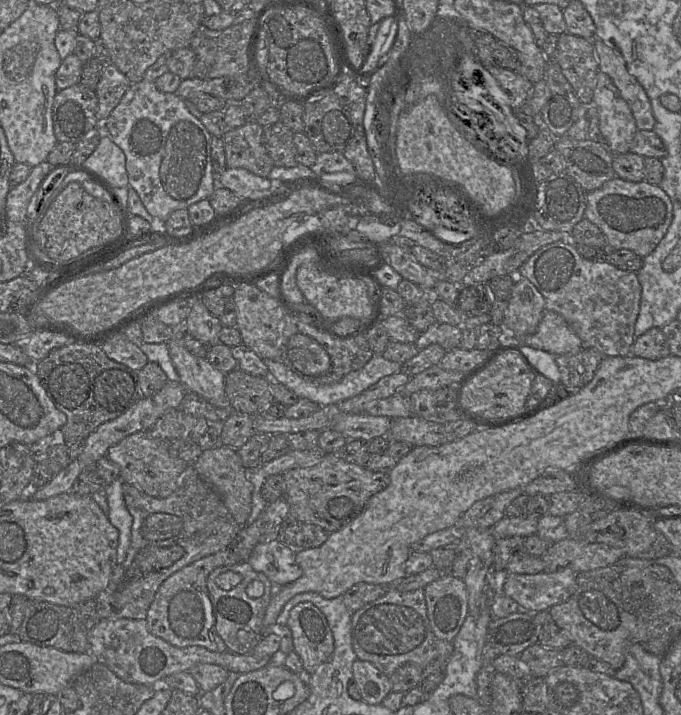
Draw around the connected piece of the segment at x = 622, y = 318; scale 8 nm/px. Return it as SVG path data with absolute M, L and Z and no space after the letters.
M562 241L543 246L519 268L543 295L545 309L561 315L570 329L581 339L583 348L595 348L604 356L628 356L636 339L636 320L640 311L642 288L637 273L622 270L609 262L593 262L583 258L569 243Z

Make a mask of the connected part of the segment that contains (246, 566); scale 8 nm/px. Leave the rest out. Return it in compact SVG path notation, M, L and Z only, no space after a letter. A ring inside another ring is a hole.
M242 561L214 569L208 576L207 588L213 606L215 629L225 642L228 651L235 654L252 653L264 636L264 617L277 587L272 584L265 574L254 570L248 561ZM226 571L233 571L242 576L242 581L231 590L224 590L217 584L217 578ZM254 580L259 580L264 584L264 594L259 598L251 598L246 592L247 585Z

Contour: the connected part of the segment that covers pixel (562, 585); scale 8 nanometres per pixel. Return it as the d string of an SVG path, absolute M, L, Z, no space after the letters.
M563 568L537 574L507 574L502 592L515 600L522 610L540 612L566 601L576 585L577 573Z

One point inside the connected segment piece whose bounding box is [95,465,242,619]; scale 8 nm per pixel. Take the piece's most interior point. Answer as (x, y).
(167, 534)

